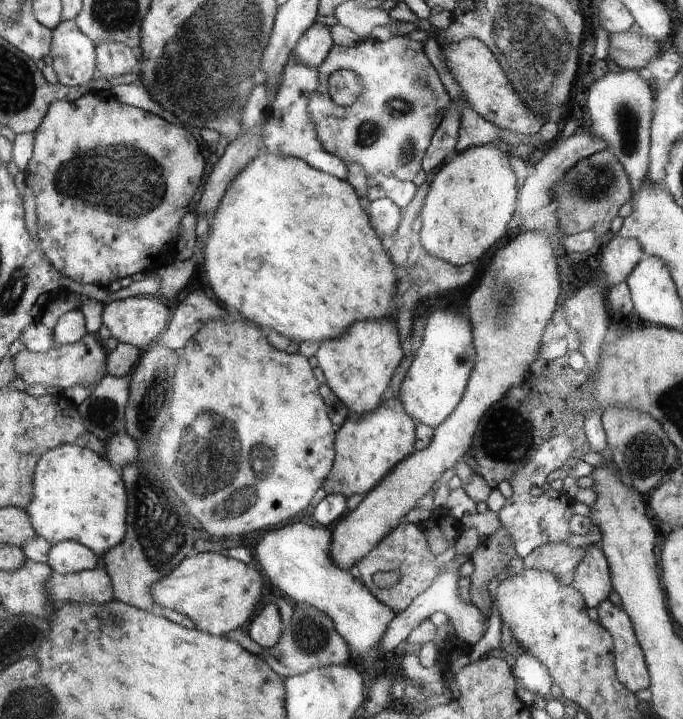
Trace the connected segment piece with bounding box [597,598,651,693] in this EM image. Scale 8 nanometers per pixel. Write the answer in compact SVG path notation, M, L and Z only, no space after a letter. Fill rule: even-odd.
M603 600L598 606L599 623L611 634L614 645L615 671L618 680L633 693L648 688L651 678L628 613Z

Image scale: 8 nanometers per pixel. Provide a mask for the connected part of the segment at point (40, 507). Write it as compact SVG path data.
M60 445L44 451L33 472L33 487L28 513L36 535L45 538L52 546L46 563L58 574L91 571L101 565L102 554L122 542L126 534L127 496L121 473L109 461L78 445Z

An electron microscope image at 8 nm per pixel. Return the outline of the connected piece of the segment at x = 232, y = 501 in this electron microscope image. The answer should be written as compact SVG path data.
M246 320L212 321L206 323L184 347L184 356L178 361L173 378L172 398L169 402L171 416L161 428L158 435L156 460L162 467L167 481L175 490L175 494L184 500L190 514L197 518L210 534L216 536L244 536L256 530L269 529L271 526L284 524L290 516L306 510L314 498L314 494L322 488L335 457L335 430L327 408L319 391L319 383L312 373L308 359L300 353L279 351L269 343L266 331Z

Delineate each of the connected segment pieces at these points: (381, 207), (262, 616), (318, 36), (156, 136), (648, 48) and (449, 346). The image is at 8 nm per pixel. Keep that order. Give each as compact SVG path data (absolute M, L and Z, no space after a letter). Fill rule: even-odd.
M388 197L366 204L367 213L374 230L380 238L394 236L401 221L401 209Z
M268 604L261 612L254 614L252 621L244 629L254 642L273 651L283 633L283 624L276 604Z
M316 22L300 37L292 56L308 66L317 68L324 62L333 45L331 27Z
M90 90L75 101L53 102L33 133L35 143L32 158L27 164L25 182L35 194L39 247L64 276L72 278L78 284L108 287L114 280L120 281L126 276L134 276L136 272L152 273L174 260L180 219L189 212L190 200L200 190L210 166L202 155L194 134L188 128L169 123L157 114L124 104L113 93Z
M635 32L612 33L609 54L622 69L640 70L660 53L658 42Z
M438 310L428 318L420 350L401 384L399 397L414 422L435 429L458 406L473 371L476 351L471 320L456 310Z

